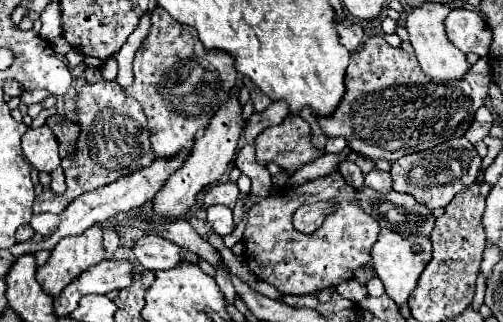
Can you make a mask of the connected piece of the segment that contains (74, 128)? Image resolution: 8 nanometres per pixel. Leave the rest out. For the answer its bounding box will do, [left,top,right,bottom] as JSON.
[46,114,80,158]

